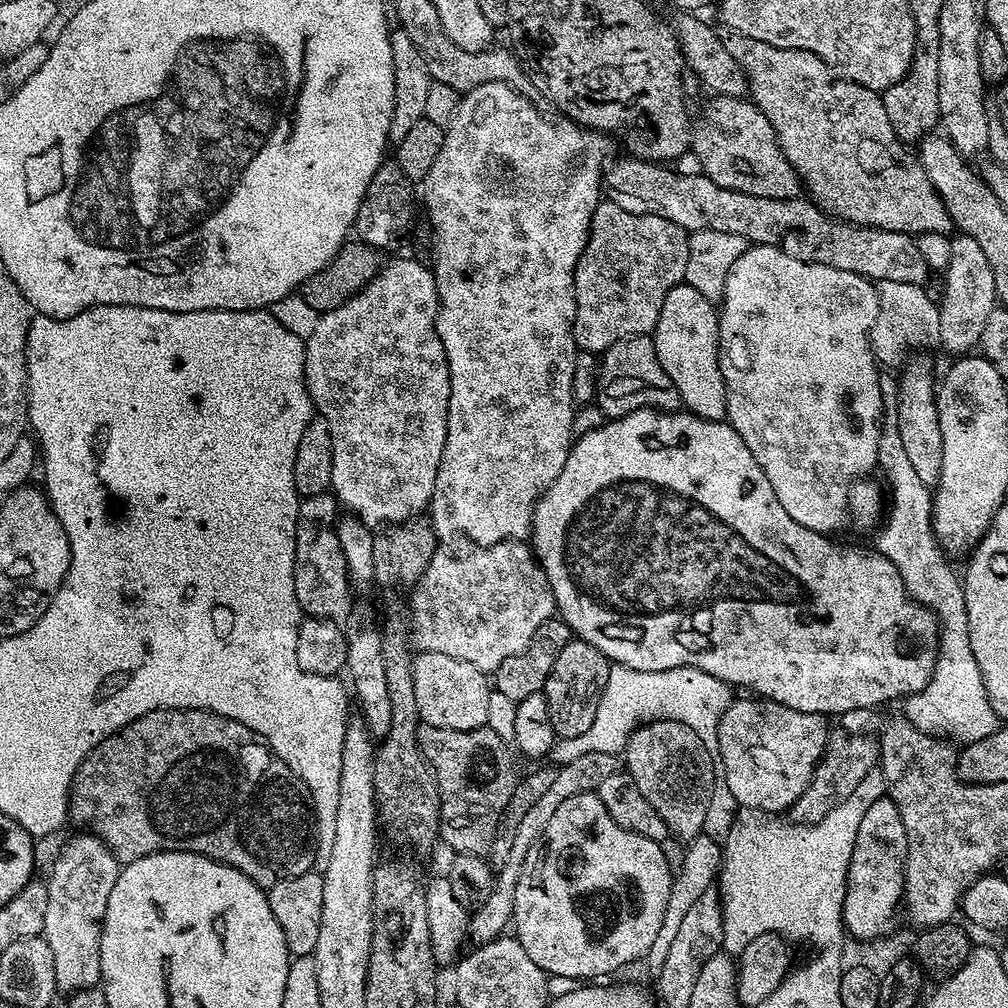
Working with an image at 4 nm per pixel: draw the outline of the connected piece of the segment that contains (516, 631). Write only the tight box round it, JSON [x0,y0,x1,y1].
[406,540,557,674]

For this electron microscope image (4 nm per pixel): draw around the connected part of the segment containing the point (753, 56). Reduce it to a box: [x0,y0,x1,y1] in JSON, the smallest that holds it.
[720,30,954,238]

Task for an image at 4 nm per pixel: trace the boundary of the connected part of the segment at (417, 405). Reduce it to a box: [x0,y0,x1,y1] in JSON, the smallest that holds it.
[304,260,450,526]

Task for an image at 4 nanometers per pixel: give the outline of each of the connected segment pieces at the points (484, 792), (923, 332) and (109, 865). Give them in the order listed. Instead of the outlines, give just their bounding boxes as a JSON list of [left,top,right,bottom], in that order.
[[416,723,518,856],[872,280,940,369],[43,834,121,994]]

